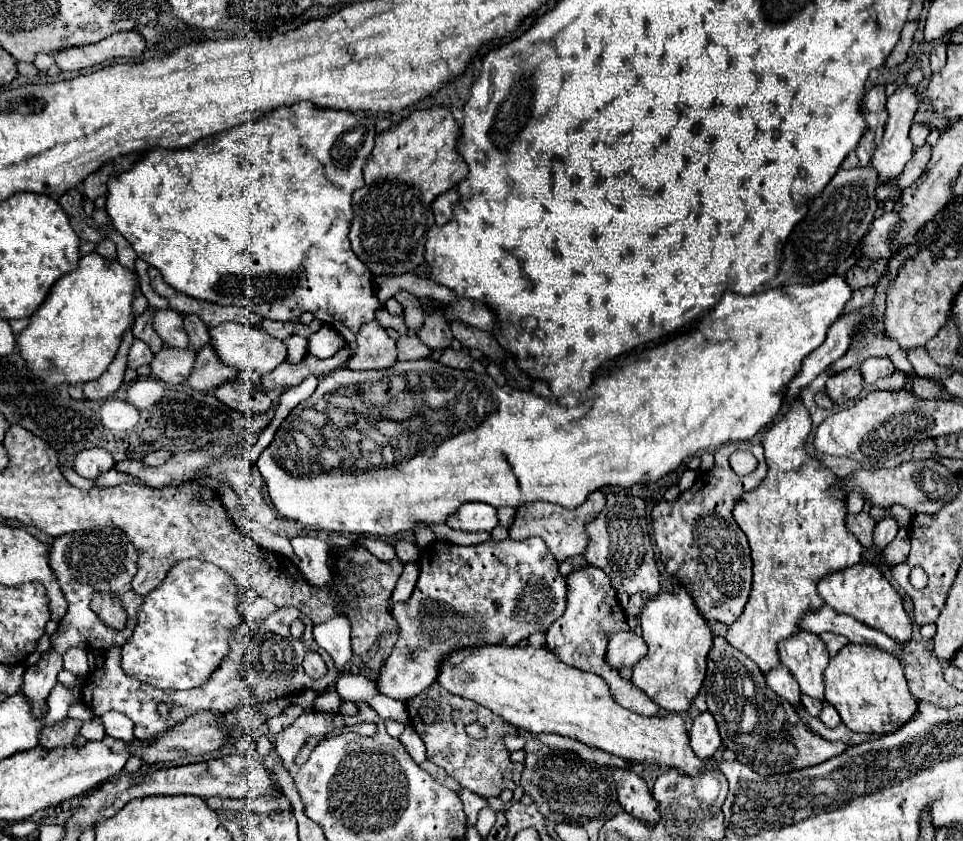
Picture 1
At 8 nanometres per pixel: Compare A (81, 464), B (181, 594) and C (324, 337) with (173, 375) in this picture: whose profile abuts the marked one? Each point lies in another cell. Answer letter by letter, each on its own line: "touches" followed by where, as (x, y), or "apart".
A: apart
B: apart
C: apart

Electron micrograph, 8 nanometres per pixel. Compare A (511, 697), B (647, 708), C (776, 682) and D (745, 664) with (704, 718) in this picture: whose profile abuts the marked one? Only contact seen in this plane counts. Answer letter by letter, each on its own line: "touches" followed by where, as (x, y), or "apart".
A: touches (693, 750)
B: apart
C: apart
D: touches (717, 726)

